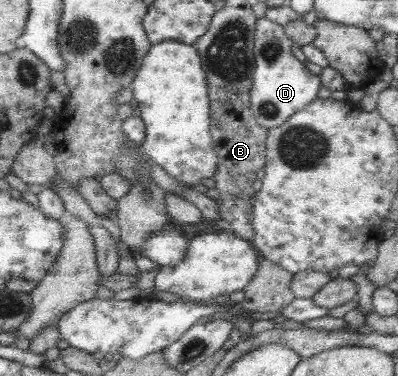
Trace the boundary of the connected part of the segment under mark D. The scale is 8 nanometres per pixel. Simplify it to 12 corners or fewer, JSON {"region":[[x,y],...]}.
{"region":[[257,19],[252,112],[271,130],[321,90],[284,25]]}

